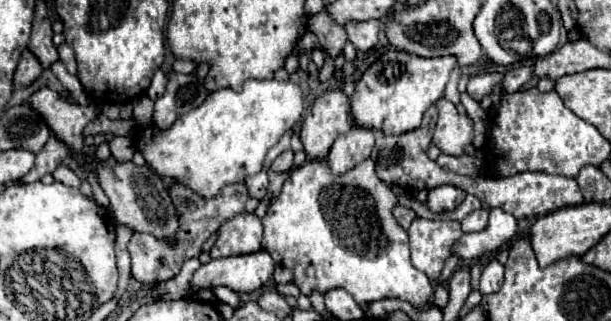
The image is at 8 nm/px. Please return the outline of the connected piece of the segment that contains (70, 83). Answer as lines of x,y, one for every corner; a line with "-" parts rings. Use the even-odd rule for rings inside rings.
57,61
55,65
51,65
51,71
59,77
59,81
63,83
63,87
71,93
71,97
73,97
79,105
87,105
87,103
89,103
89,97
87,97
83,85
79,83
79,79
77,79
75,75
71,75
71,73
65,69
65,65
63,65
61,61

